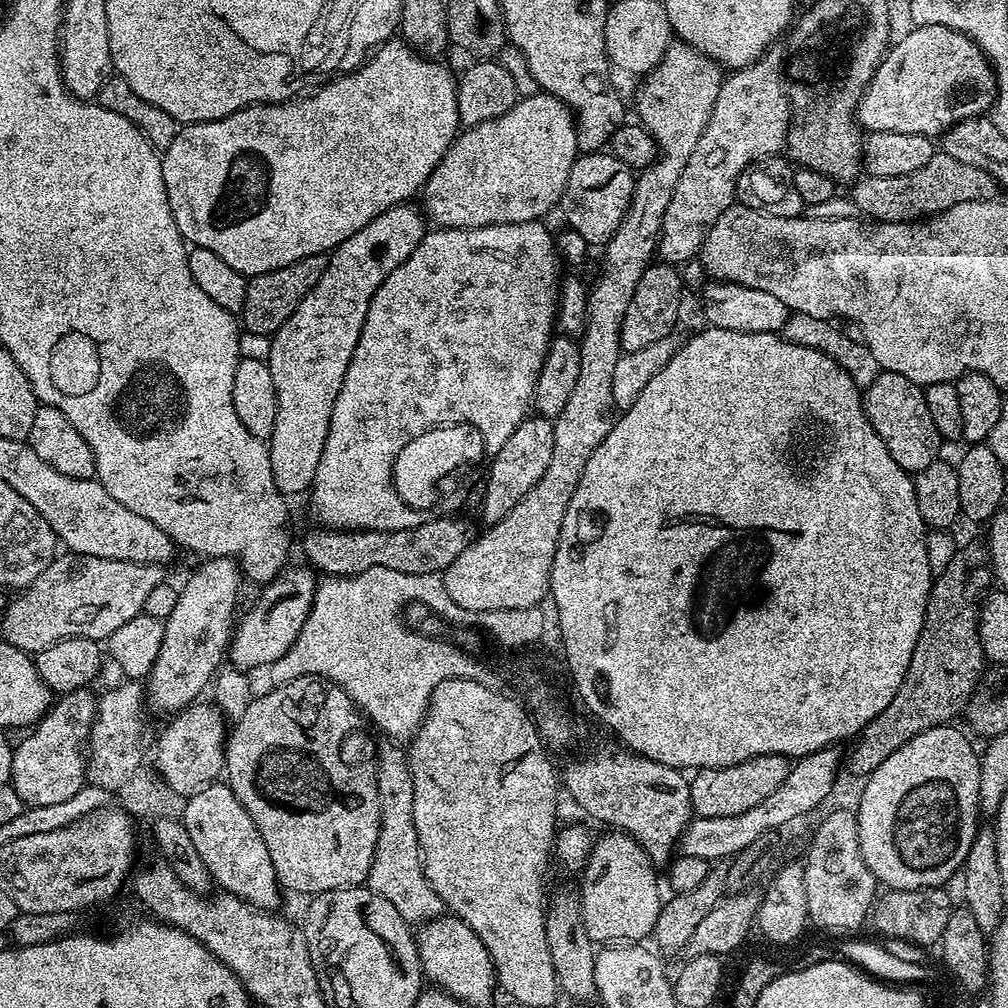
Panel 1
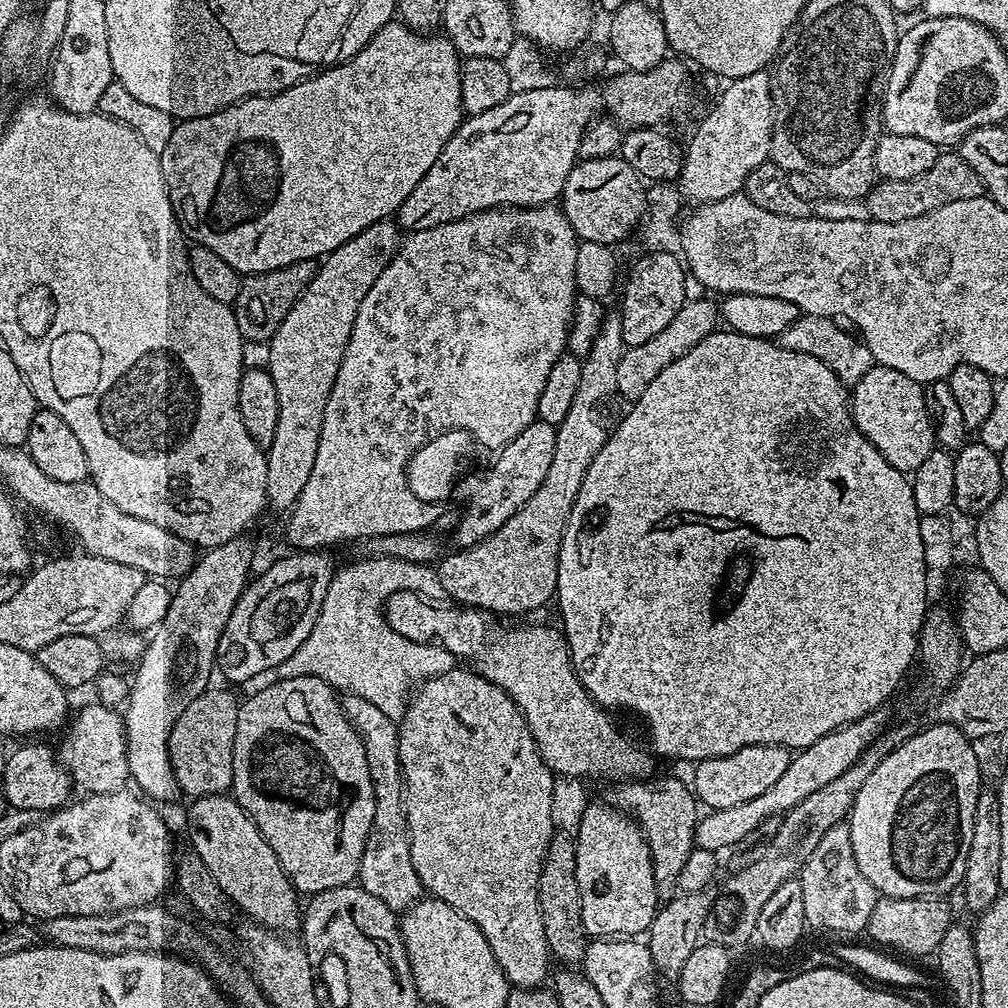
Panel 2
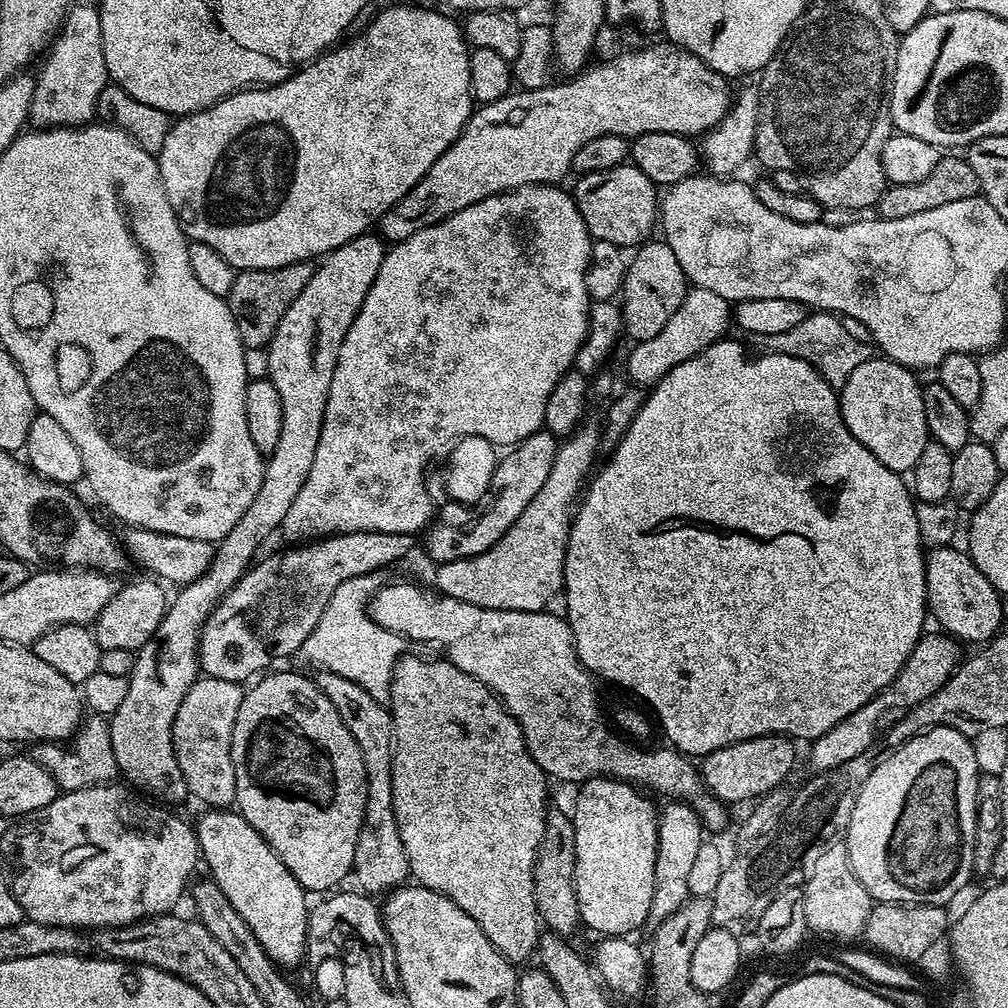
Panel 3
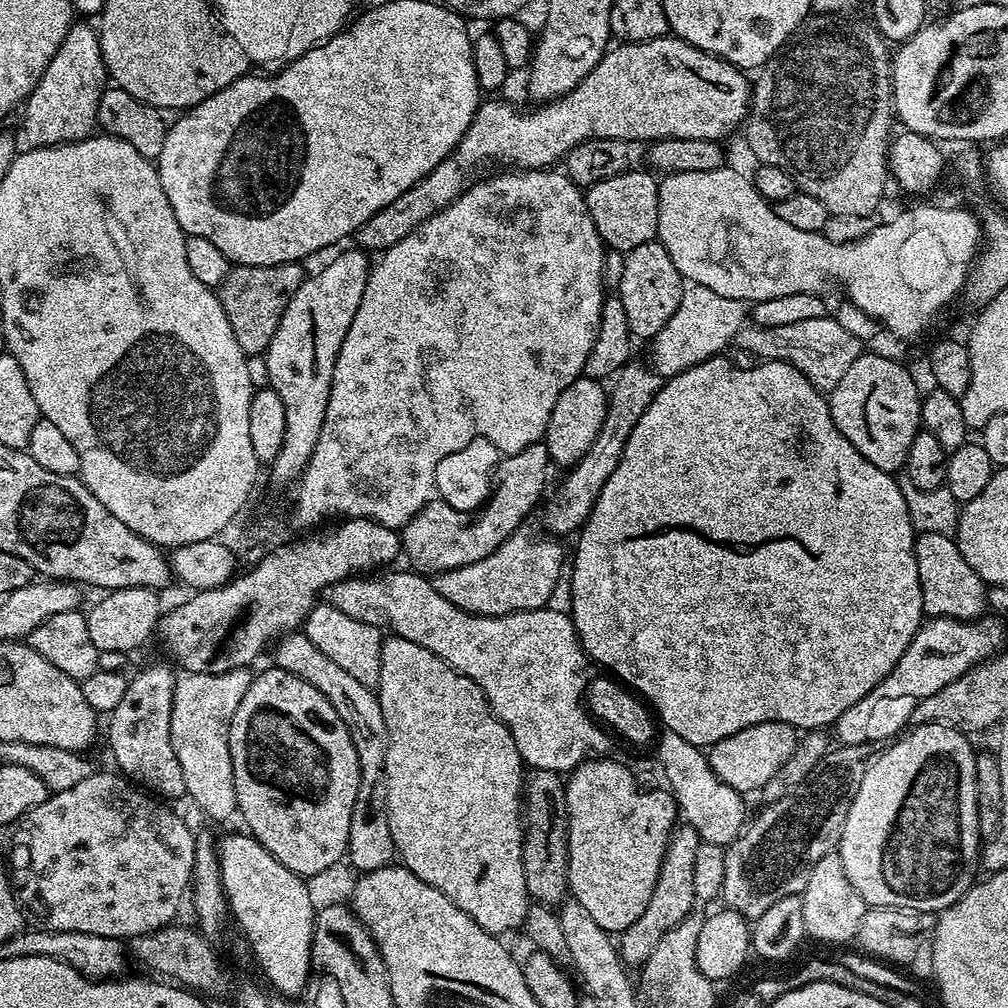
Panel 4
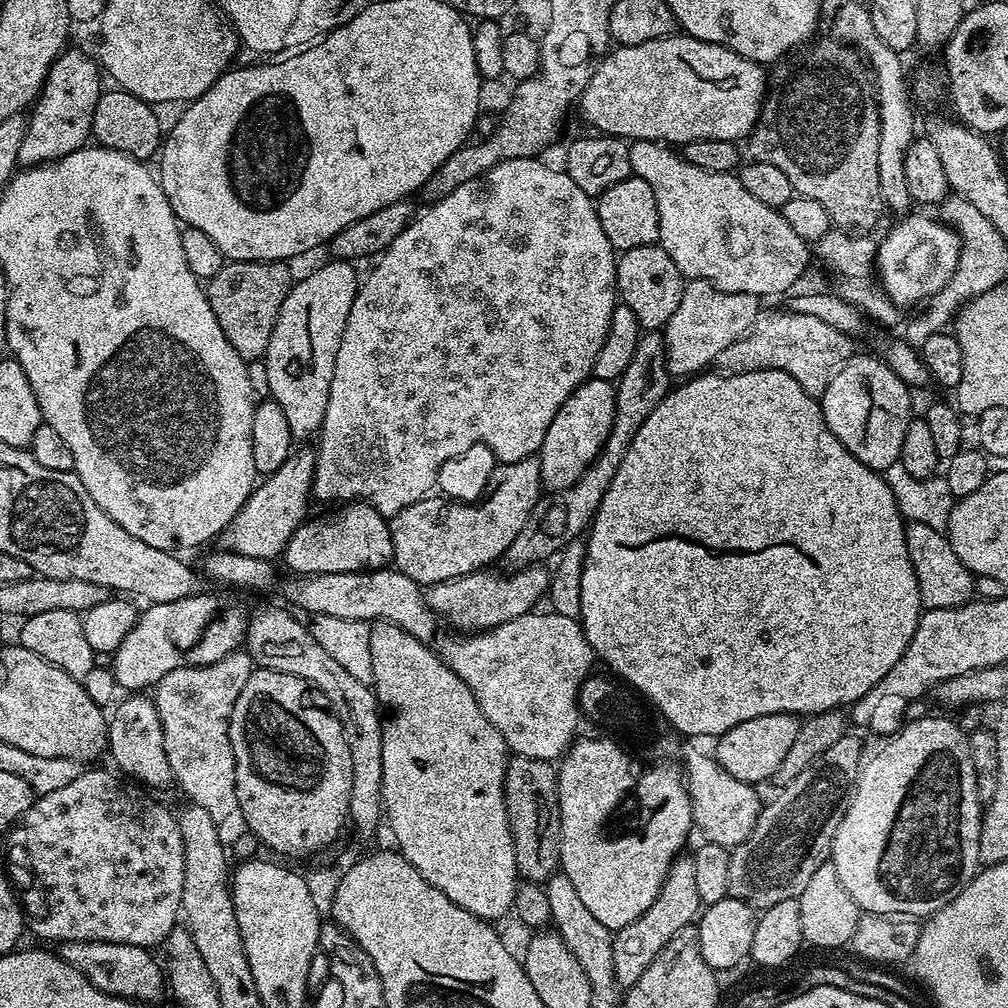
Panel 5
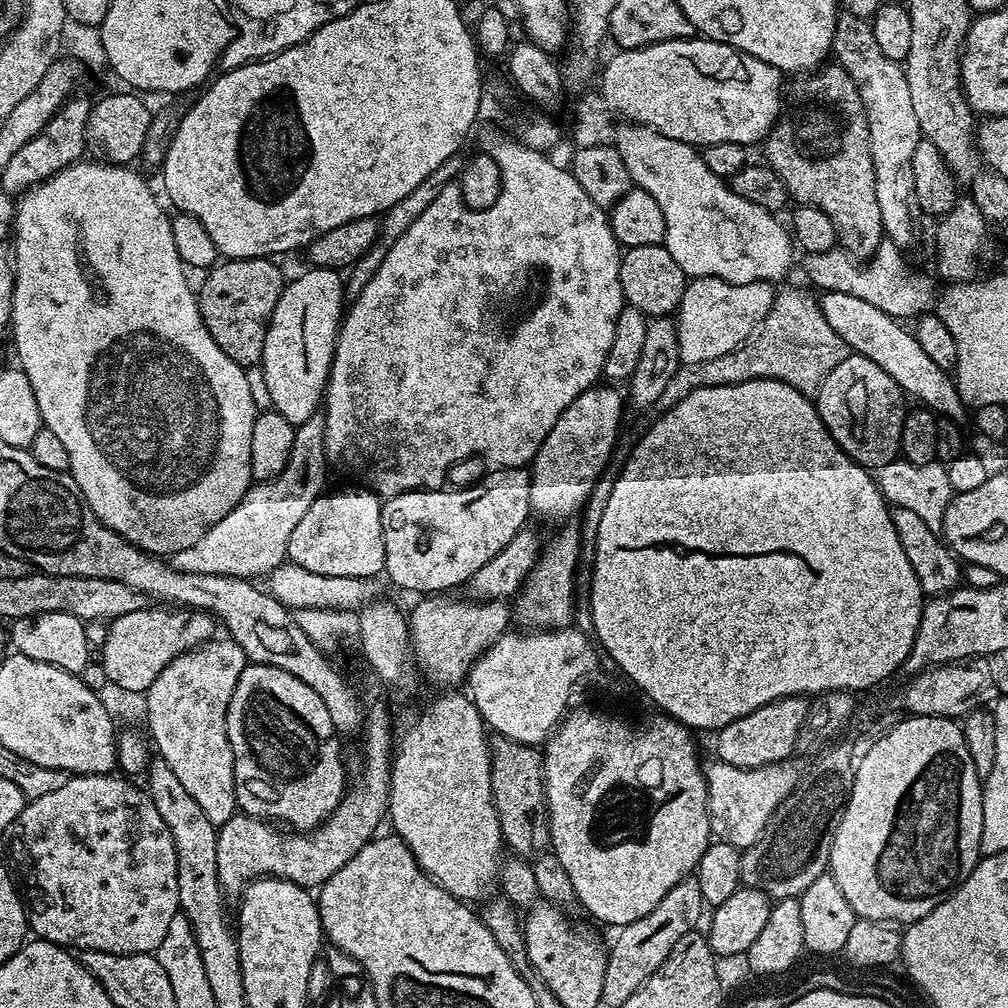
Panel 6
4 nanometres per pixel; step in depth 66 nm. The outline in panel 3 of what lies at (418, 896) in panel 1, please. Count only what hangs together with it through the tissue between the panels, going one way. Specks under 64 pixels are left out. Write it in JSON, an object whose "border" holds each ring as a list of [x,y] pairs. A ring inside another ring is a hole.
{"border":[[[317,671],[314,676],[319,688],[330,698],[334,710],[346,722],[366,766],[368,797],[364,821],[358,834],[358,846],[354,850],[351,875],[356,876],[359,891],[365,894],[391,893],[409,879],[408,856],[398,834],[398,822],[394,818],[394,794],[392,793],[392,713],[381,701],[370,698],[358,682],[350,682],[333,672]]]}

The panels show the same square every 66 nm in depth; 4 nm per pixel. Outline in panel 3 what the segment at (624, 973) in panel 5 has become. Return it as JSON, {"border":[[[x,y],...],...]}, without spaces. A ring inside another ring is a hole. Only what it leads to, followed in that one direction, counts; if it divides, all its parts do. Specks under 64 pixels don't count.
{"border":[[[668,802],[665,808],[659,809],[658,817],[651,915],[656,916],[657,921],[662,921],[690,898],[690,870],[698,854],[698,846],[706,842],[706,829],[700,815],[688,802]]]}

